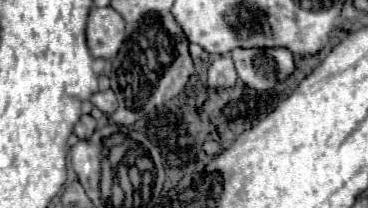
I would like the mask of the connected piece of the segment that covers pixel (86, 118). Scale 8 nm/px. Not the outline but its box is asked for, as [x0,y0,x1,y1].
[75,115,95,139]

